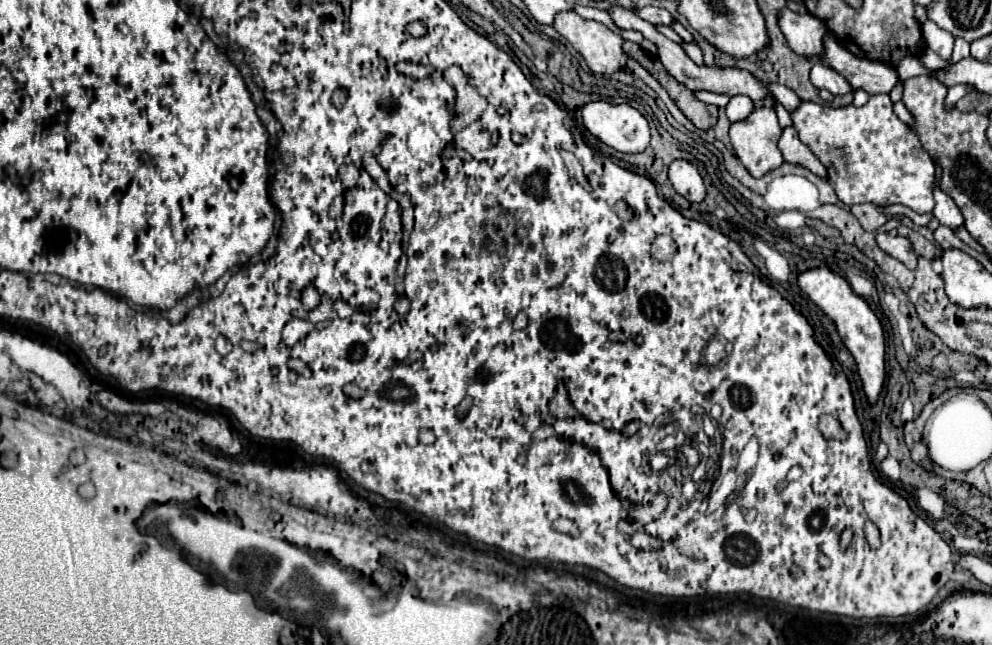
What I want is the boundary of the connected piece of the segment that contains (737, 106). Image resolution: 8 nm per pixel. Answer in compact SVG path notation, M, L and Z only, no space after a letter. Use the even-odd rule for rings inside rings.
M732 96L726 106L726 116L730 122L738 122L738 120L744 120L752 110L754 110L754 104L748 96Z

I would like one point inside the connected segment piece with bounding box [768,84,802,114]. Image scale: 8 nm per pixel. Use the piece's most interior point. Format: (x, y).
(789, 99)

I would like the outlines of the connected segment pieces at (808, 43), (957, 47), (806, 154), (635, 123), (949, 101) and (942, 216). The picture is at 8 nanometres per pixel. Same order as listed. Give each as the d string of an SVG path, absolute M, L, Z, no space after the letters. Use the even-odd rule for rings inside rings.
M788 8L780 12L780 28L788 40L788 46L806 58L816 58L820 46L824 46L824 22L812 18L812 14L796 14Z
M956 38L954 42L954 52L952 52L951 58L945 61L945 64L954 64L960 60L960 58L966 58L970 56L970 44L964 42L962 38Z
M784 128L782 130L782 136L778 140L778 148L784 156L786 162L790 164L800 164L804 168L808 168L810 172L814 172L816 176L822 176L826 178L826 170L824 170L824 164L812 154L812 150L808 150L808 146L804 146L796 134L796 128Z
M598 100L598 102L588 102L582 108L582 118L584 118L584 126L596 136L600 138L606 146L618 150L618 152L642 152L646 150L646 146L650 144L650 126L646 122L646 118L632 106L628 104L612 104L606 100Z
M962 84L948 88L948 94L946 94L946 110L954 108L956 102L958 102L962 96L966 96L968 92L972 92L972 88L970 88L970 86L962 86Z
M936 166L936 186L934 186L934 200L936 200L936 206L932 210L932 214L940 220L940 224L948 226L948 228L956 228L964 222L958 206L954 204L952 196L944 194L944 190L940 188L940 166Z

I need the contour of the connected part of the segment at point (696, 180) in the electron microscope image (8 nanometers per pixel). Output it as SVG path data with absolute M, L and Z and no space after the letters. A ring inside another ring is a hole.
M674 160L670 164L668 178L676 192L680 192L690 202L702 202L706 196L706 184L698 172L698 168L688 160Z

